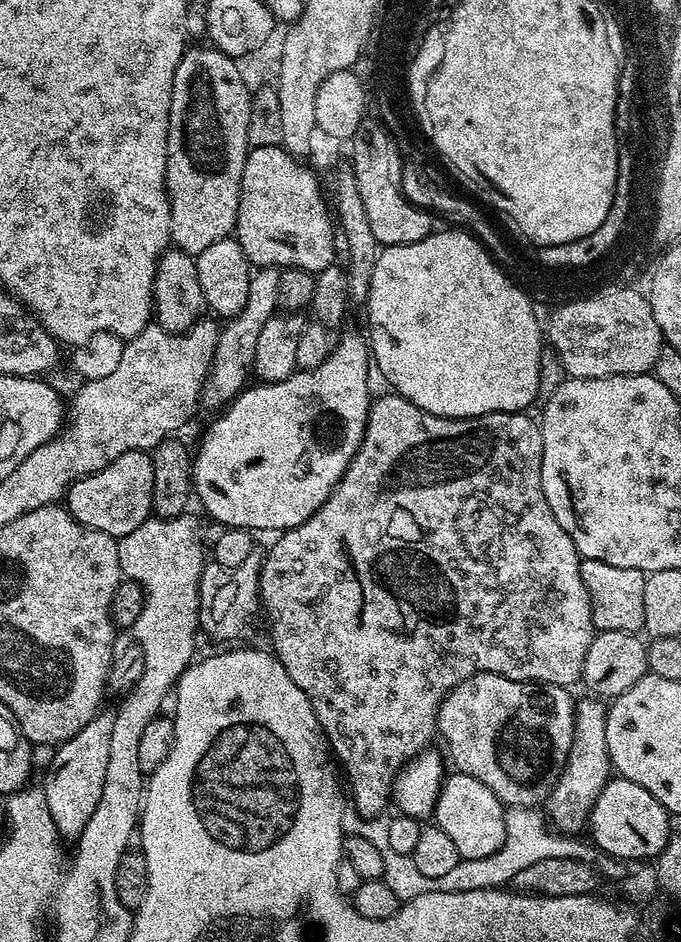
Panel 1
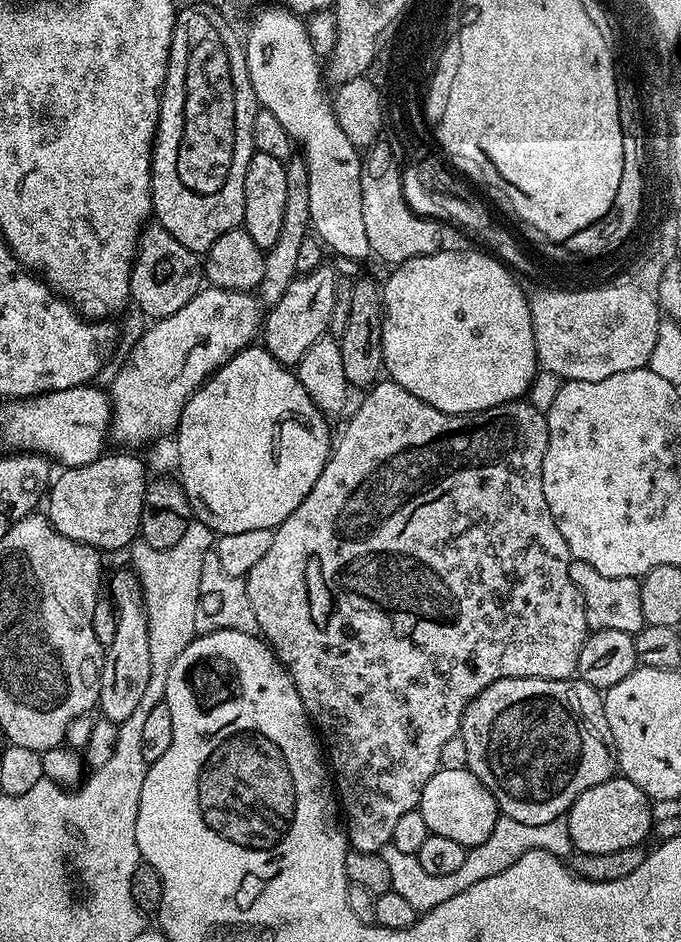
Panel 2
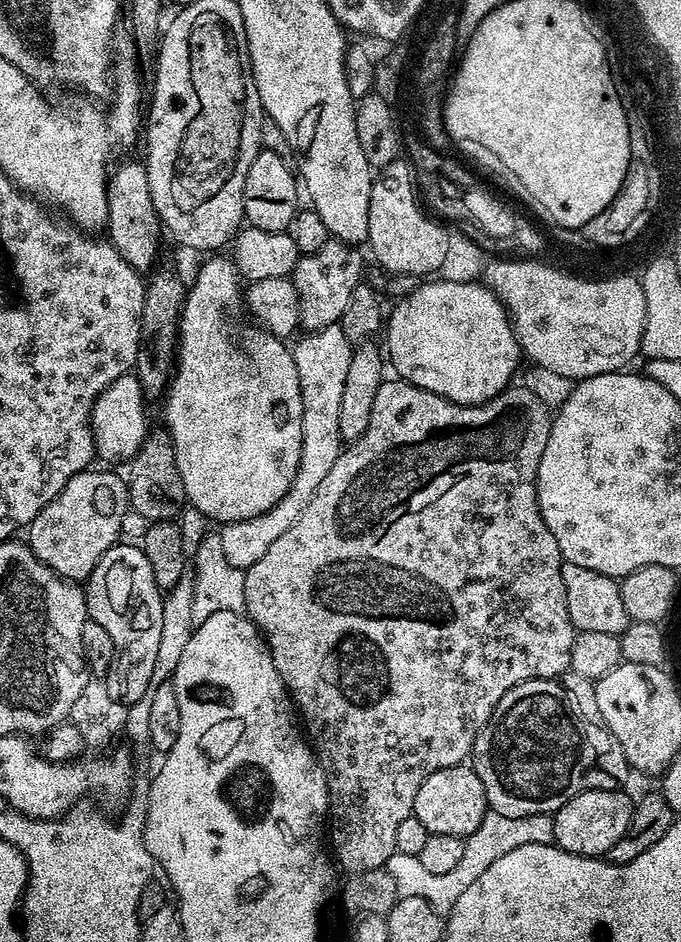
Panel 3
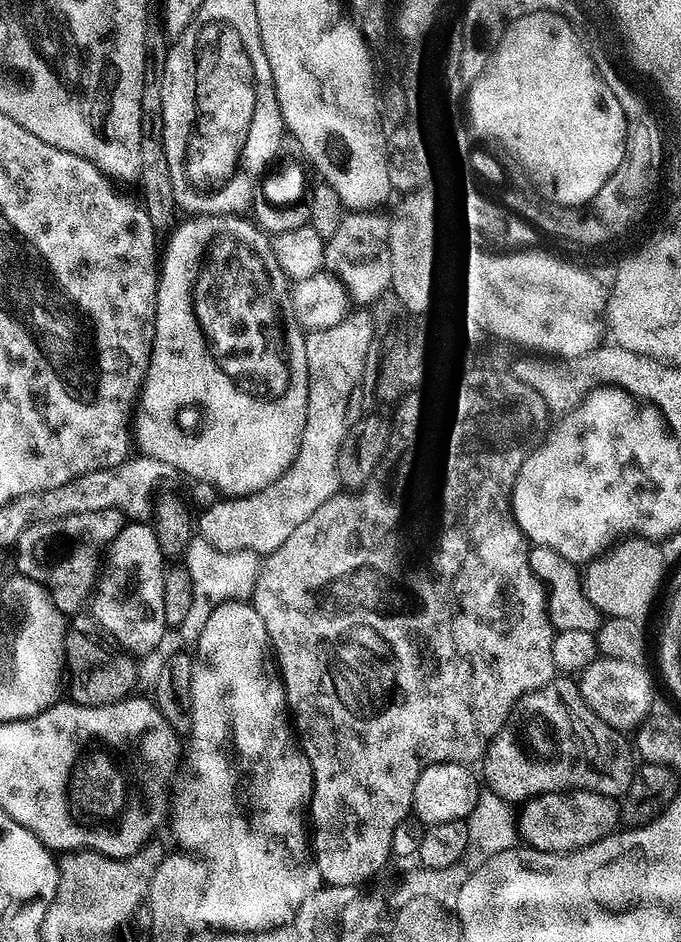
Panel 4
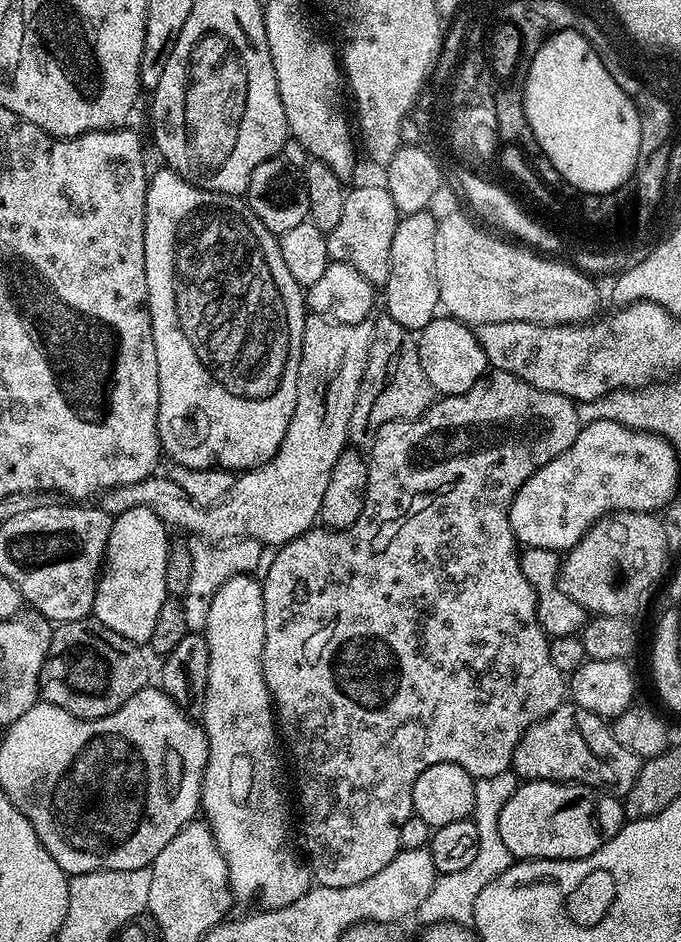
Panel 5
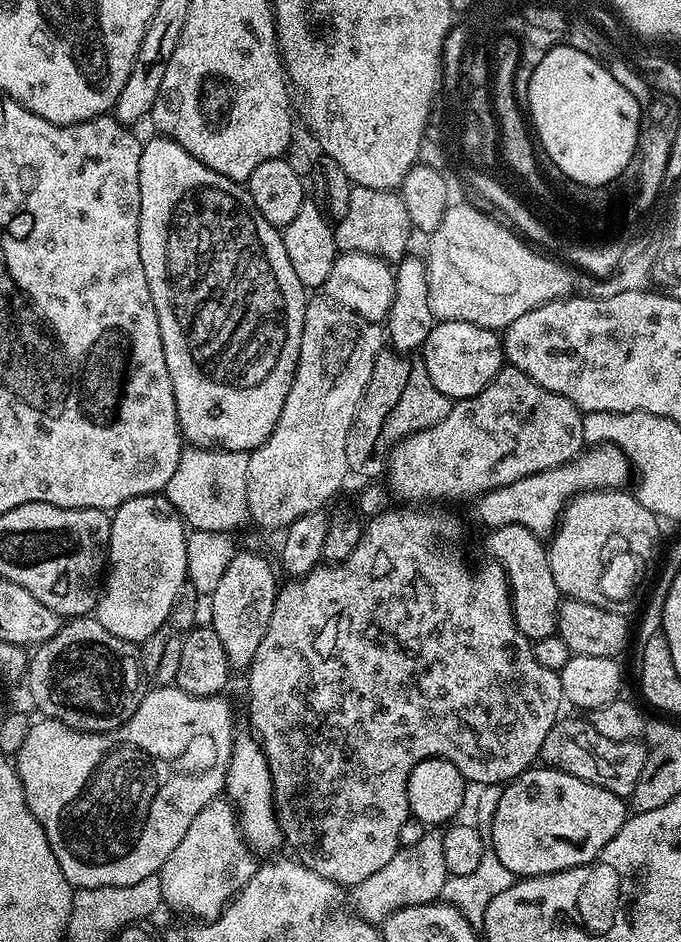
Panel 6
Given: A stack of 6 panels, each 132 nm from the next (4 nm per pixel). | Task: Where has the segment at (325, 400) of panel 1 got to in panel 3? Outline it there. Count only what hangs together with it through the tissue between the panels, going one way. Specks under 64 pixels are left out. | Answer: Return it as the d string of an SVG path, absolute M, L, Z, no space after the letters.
M212 254L196 272L196 281L191 281L184 298L184 309L180 311L180 338L178 355L174 360L174 375L170 381L164 404L164 420L166 431L172 437L176 447L178 470L182 474L184 489L188 495L187 503L196 508L209 521L220 520L221 525L233 524L239 520L249 520L277 504L286 494L292 479L296 477L298 462L302 454L302 394L298 382L298 370L294 366L294 358L289 345L281 337L273 336L267 328L252 324L239 324L232 311L242 304L242 273L235 260L224 254Z

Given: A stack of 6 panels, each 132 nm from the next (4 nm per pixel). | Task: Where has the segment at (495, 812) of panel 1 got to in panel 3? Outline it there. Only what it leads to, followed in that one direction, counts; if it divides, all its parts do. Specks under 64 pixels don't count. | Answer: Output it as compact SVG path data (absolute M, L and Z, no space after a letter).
M455 764L452 768L430 774L430 778L418 786L418 798L414 798L412 815L422 822L422 826L426 826L429 834L454 834L466 838L478 830L489 810L486 790L478 774L470 766Z

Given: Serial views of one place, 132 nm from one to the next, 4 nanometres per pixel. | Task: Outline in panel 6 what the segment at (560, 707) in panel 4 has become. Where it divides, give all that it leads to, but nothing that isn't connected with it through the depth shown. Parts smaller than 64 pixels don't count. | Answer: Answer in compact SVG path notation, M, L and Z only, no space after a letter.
M561 718L552 727L550 734L546 734L546 742L542 742L539 759L547 767L556 768L574 778L582 778L582 782L602 786L618 797L628 798L632 795L648 757L649 749L642 745L643 743L635 740L627 740L621 744L610 742L610 738L598 734L598 730L594 730L594 726L587 719Z

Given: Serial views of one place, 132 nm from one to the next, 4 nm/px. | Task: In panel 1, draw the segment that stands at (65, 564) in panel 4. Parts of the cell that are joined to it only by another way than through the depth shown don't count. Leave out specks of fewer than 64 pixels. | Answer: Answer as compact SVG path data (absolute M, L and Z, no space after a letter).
M127 452L114 458L110 466L75 480L67 490L66 507L82 526L119 538L130 534L130 530L138 530L142 522L150 519L153 494L154 462L151 455L148 452Z

